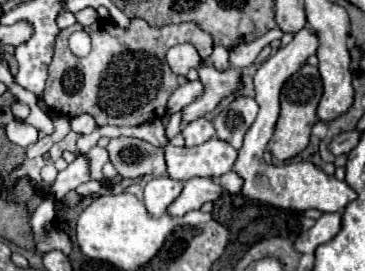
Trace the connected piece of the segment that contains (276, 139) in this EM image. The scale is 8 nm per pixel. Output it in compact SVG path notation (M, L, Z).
M304 64L296 74L290 76L290 80L284 84L282 94L280 94L280 118L274 130L274 136L268 144L272 156L278 162L290 160L298 156L310 142L310 130L316 124L316 108L322 98L322 78L316 66Z

